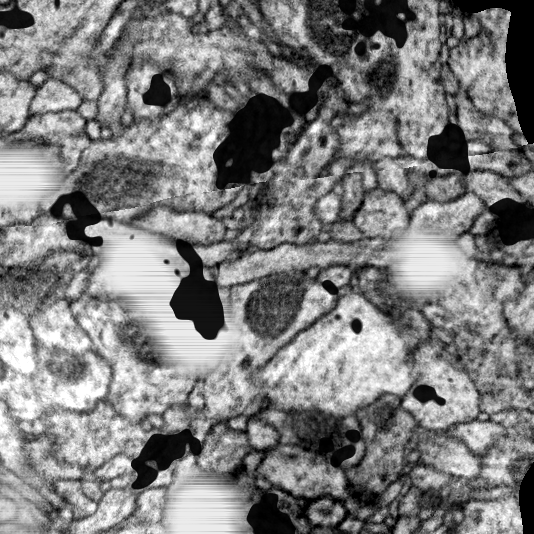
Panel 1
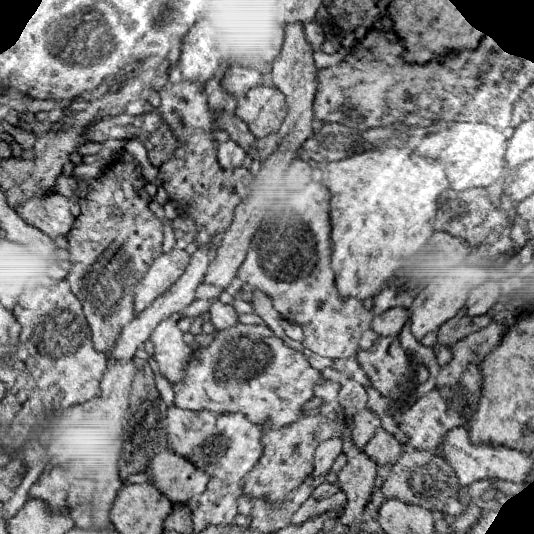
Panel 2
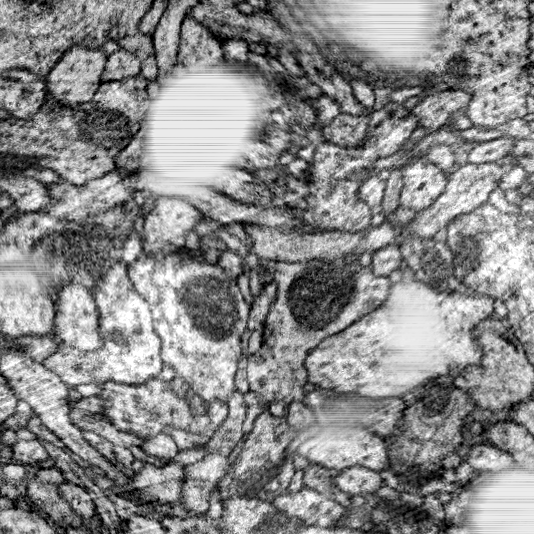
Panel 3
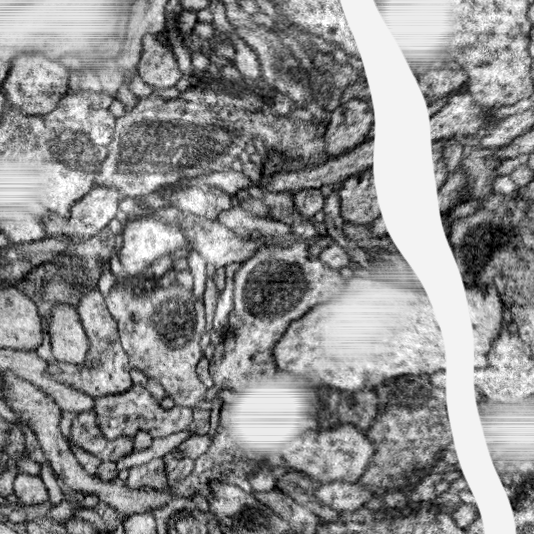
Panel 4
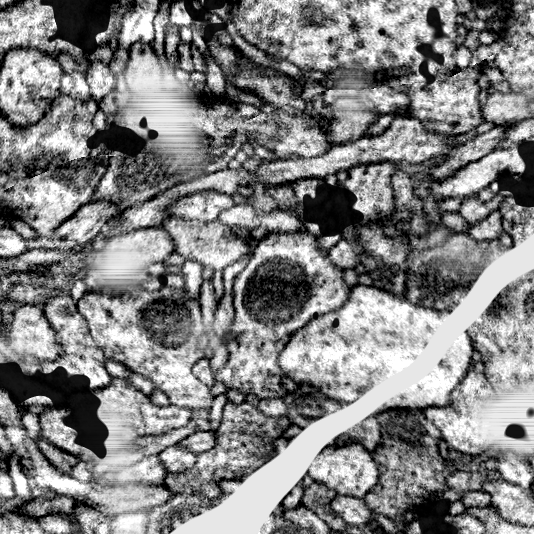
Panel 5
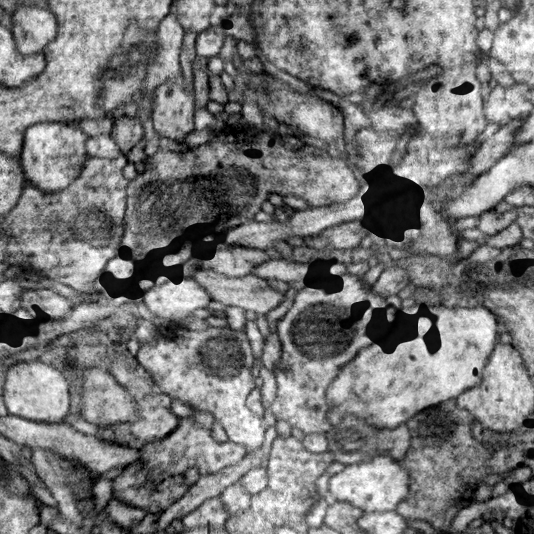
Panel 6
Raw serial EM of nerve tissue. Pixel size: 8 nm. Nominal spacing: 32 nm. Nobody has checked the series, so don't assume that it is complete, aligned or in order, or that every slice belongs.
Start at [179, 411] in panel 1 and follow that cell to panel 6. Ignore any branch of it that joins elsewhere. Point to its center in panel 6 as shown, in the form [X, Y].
[190, 446]

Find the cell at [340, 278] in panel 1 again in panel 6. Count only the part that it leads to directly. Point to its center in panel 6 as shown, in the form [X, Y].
[395, 280]

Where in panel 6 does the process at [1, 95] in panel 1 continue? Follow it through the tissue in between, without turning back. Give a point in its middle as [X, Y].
[53, 156]

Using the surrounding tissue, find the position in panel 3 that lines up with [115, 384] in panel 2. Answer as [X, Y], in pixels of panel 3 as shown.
[95, 193]

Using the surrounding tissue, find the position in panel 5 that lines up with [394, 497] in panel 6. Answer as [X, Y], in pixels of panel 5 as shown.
[364, 486]

